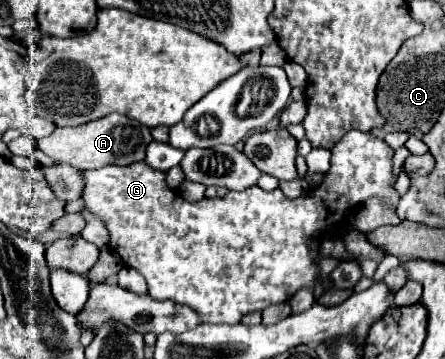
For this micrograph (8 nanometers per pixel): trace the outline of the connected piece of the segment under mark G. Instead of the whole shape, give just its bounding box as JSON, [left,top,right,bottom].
[82,130,400,324]

